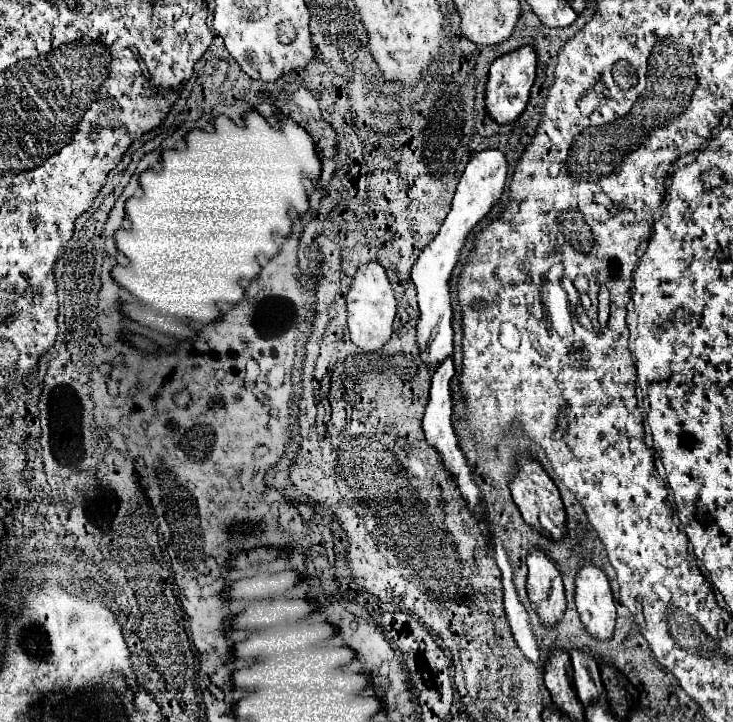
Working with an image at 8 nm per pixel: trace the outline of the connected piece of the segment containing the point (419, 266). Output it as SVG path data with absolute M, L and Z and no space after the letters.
M487 149L487 151L477 153L465 167L465 173L453 197L453 209L445 217L441 231L429 243L429 247L421 251L421 257L415 261L411 269L411 279L415 283L417 301L419 301L417 345L419 345L421 361L427 367L441 365L441 361L445 361L453 353L453 329L451 329L453 307L451 307L451 293L449 293L449 277L465 245L465 237L499 201L505 179L507 179L507 159L501 151Z

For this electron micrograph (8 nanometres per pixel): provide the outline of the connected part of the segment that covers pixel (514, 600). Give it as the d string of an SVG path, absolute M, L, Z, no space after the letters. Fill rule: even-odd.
M495 539L493 543L493 557L497 561L497 567L501 569L501 583L503 583L503 607L505 607L505 617L509 621L509 629L513 633L515 645L521 649L521 653L531 661L537 663L539 661L539 649L537 649L537 641L535 635L527 623L527 613L517 597L515 585L513 585L513 569L511 563L507 559L507 553L501 545L501 541Z

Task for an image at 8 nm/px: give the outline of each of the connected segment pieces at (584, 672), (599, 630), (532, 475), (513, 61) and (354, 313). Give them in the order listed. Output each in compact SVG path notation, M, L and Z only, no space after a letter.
M573 651L571 653L571 663L573 663L573 683L577 697L583 705L589 705L589 701L599 701L603 695L603 683L599 675L599 665L589 653L583 651Z
M585 563L577 575L575 585L577 611L585 631L597 641L607 641L613 637L615 629L615 603L605 573L595 565Z
M521 455L519 457L519 469L511 481L511 493L513 499L523 515L523 519L541 535L549 537L551 541L561 541L567 535L567 527L565 527L565 509L559 497L559 491L555 487L555 483L551 481L551 477L543 471L543 467L529 455Z
M529 45L517 51L511 51L507 55L501 55L493 61L489 69L489 79L485 85L485 107L487 107L487 115L495 123L499 125L513 123L525 111L525 105L529 101L529 91L535 81L535 65L537 65L537 55Z
M377 261L357 267L351 289L347 293L347 327L351 341L363 351L381 349L393 333L393 319L395 319L395 293L385 275L385 269Z

